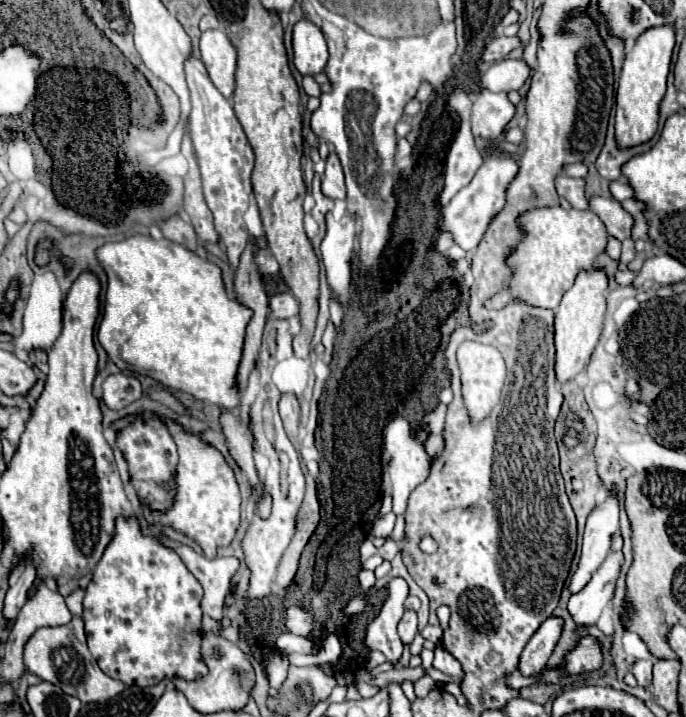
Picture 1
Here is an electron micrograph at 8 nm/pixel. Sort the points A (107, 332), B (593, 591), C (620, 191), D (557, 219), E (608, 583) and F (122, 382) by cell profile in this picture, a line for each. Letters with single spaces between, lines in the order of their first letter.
A
B E
C
D
F

